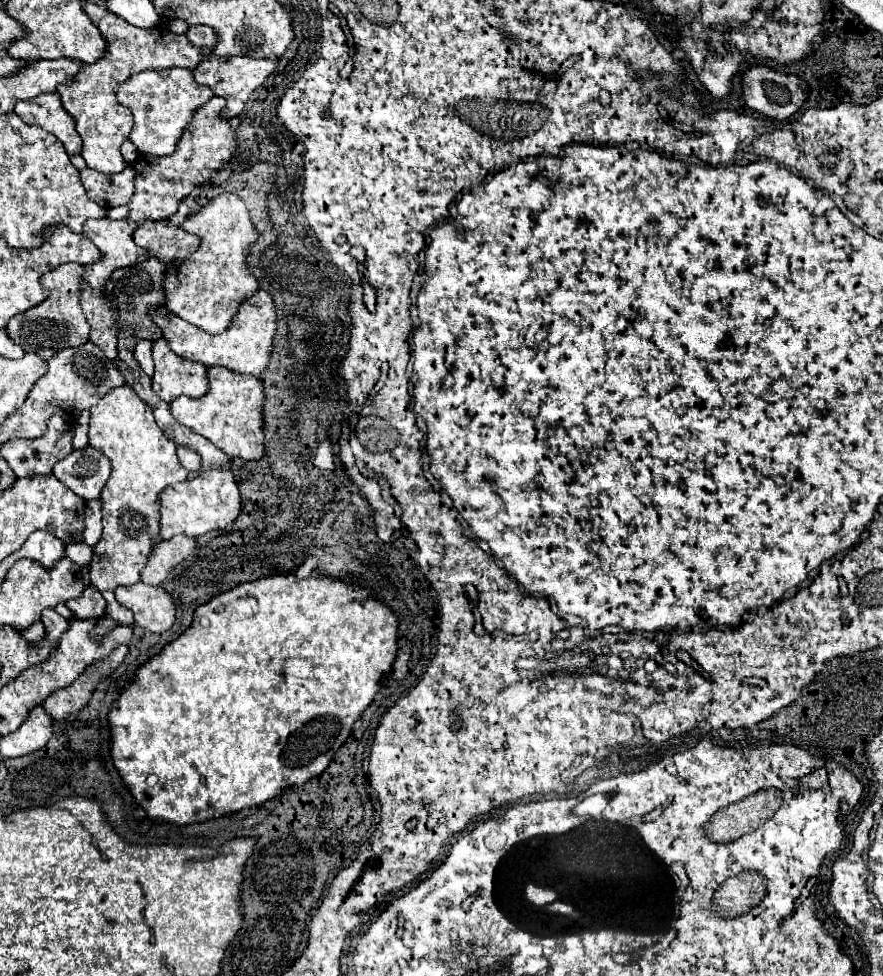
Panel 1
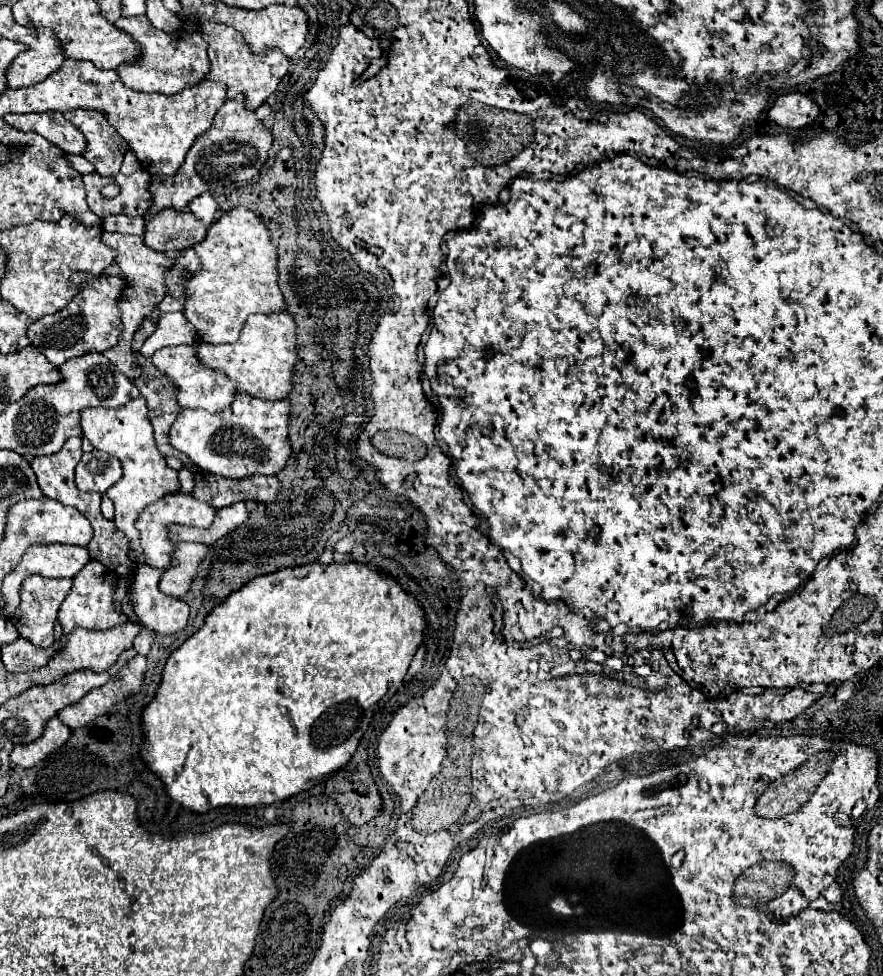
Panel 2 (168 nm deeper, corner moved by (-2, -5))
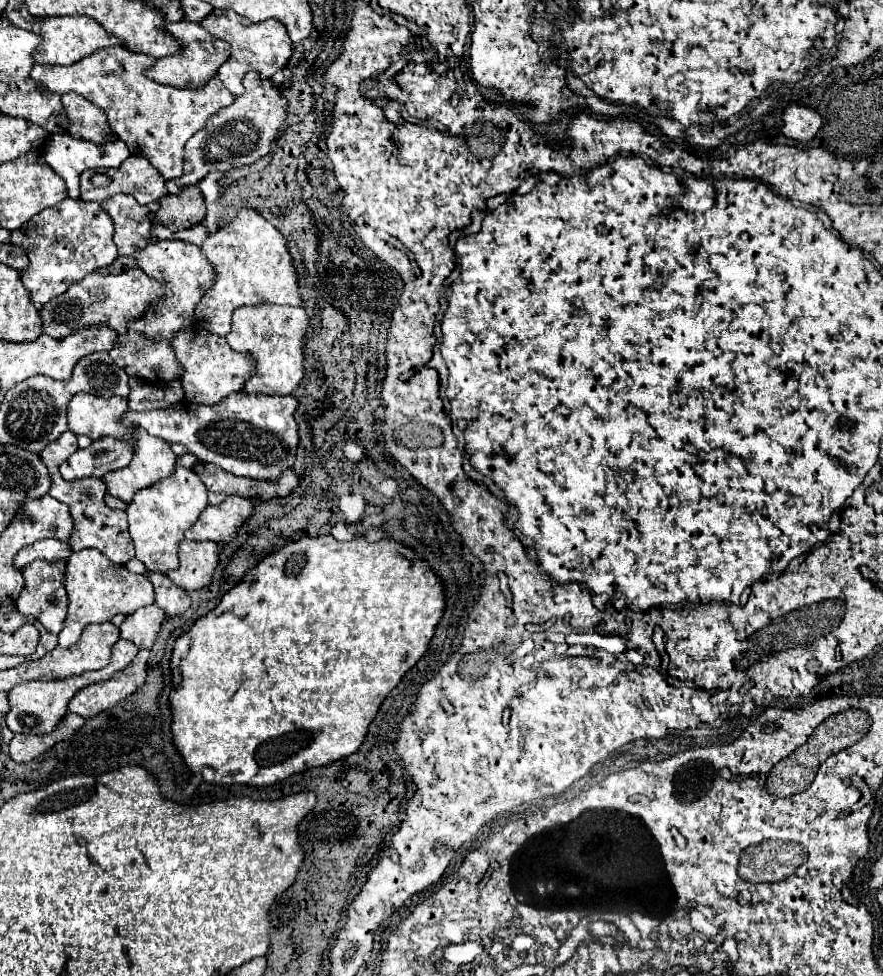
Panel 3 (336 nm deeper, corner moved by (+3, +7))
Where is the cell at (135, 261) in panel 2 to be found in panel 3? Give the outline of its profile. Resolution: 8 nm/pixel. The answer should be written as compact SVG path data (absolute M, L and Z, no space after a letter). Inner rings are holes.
M153 241L147 245L147 249L139 251L137 255L137 261L139 261L139 267L155 281L159 281L161 285L165 285L165 299L161 305L153 305L143 319L135 319L131 321L127 327L129 331L125 335L119 335L117 341L115 341L115 347L109 351L113 363L117 367L121 367L129 377L139 377L147 383L159 383L159 385L167 385L171 383L173 379L181 379L183 375L183 367L181 363L177 363L177 357L175 357L175 351L173 351L173 337L181 331L181 329L187 329L191 323L193 323L193 311L199 303L199 299L203 297L203 293L215 283L215 267L209 263L209 259L205 259L205 255L201 253L201 249L197 245L191 245L191 243L183 243L183 241Z

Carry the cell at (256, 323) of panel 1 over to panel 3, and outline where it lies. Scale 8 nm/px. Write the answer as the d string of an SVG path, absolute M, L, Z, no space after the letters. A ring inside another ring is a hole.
M255 305L239 307L233 315L231 333L227 343L239 353L255 357L257 367L253 377L245 383L245 393L253 395L291 395L303 379L303 341L309 327L309 317L303 307L281 307L281 305Z

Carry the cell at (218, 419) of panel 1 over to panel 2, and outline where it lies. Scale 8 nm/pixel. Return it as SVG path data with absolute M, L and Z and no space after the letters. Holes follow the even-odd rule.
M236 393L230 409L222 413L208 413L204 409L180 409L170 427L170 445L186 453L198 467L222 477L242 479L246 475L262 473L276 475L286 465L290 455L288 445L288 399L268 401L246 393Z

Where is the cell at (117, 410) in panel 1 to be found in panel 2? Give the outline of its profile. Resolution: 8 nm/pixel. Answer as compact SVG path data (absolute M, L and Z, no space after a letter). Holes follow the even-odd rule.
M138 397L132 399L132 403L126 403L122 407L114 407L114 409L104 409L104 407L88 407L82 413L82 435L90 439L90 443L94 445L94 449L98 451L106 451L110 455L114 455L124 469L124 475L118 483L114 483L106 495L112 499L114 509L116 509L116 517L114 523L116 527L128 537L130 541L130 553L132 553L132 567L128 569L126 575L118 577L116 581L116 589L114 589L114 607L116 611L122 611L122 599L130 587L130 583L136 577L136 571L146 565L144 561L144 553L140 547L140 533L136 529L136 521L140 517L140 513L144 511L144 507L156 503L158 499L162 499L168 493L176 493L180 489L180 481L178 481L178 471L170 469L166 465L166 459L160 455L160 451L156 449L156 441L154 441L154 429L152 423L148 419L148 407L146 407L146 399Z

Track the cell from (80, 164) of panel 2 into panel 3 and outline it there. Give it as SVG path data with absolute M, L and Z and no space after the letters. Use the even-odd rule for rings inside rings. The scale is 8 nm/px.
M55 133L45 143L45 161L67 183L67 195L71 199L79 199L79 175L85 169L117 169L129 155L131 153L129 153L127 145L121 139L95 145L91 141L73 139L67 133Z

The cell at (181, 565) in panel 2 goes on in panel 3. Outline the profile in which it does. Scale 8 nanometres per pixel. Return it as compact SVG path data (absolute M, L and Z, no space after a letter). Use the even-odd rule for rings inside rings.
M183 541L179 545L179 569L169 571L167 577L185 591L203 589L211 583L213 571L219 563L219 545L217 543L195 543Z

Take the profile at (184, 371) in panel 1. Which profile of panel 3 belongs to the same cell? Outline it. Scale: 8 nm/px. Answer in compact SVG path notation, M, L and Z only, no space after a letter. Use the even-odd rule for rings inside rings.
M197 327L197 331L195 329L179 331L179 335L175 335L173 339L173 347L179 363L185 367L181 383L185 389L185 399L189 403L215 405L223 397L241 391L255 371L255 359L251 355L233 351L225 339L205 331L203 327Z

